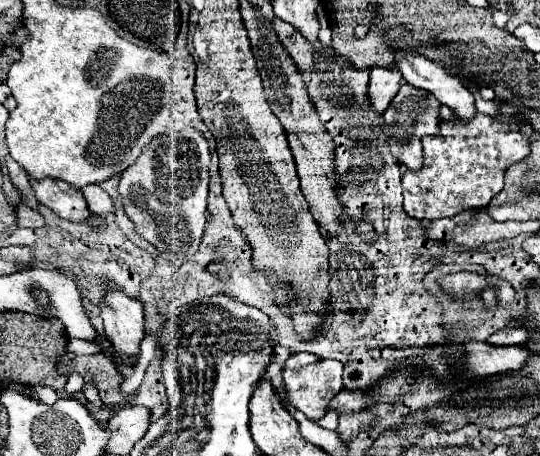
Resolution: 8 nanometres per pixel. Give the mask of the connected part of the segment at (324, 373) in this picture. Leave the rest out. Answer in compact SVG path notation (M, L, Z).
M316 361L298 369L284 369L290 403L308 419L320 421L330 399L344 389L342 365L338 361Z

